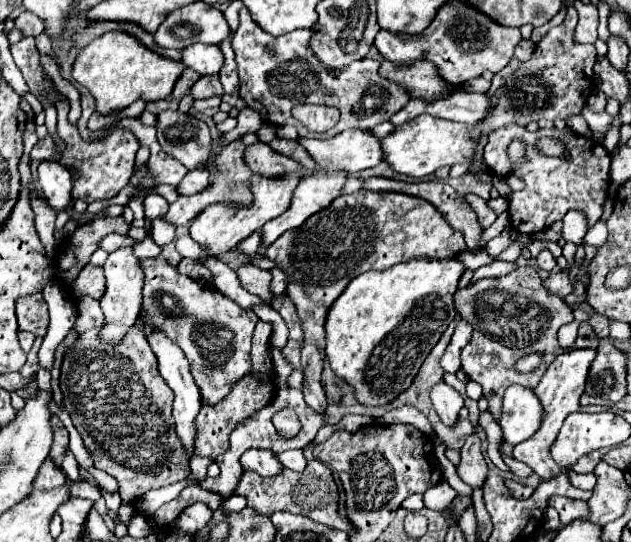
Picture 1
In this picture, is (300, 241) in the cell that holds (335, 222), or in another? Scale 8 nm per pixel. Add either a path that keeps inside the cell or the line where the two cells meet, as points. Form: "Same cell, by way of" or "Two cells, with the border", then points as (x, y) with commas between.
Same cell, by way of (320, 239)

